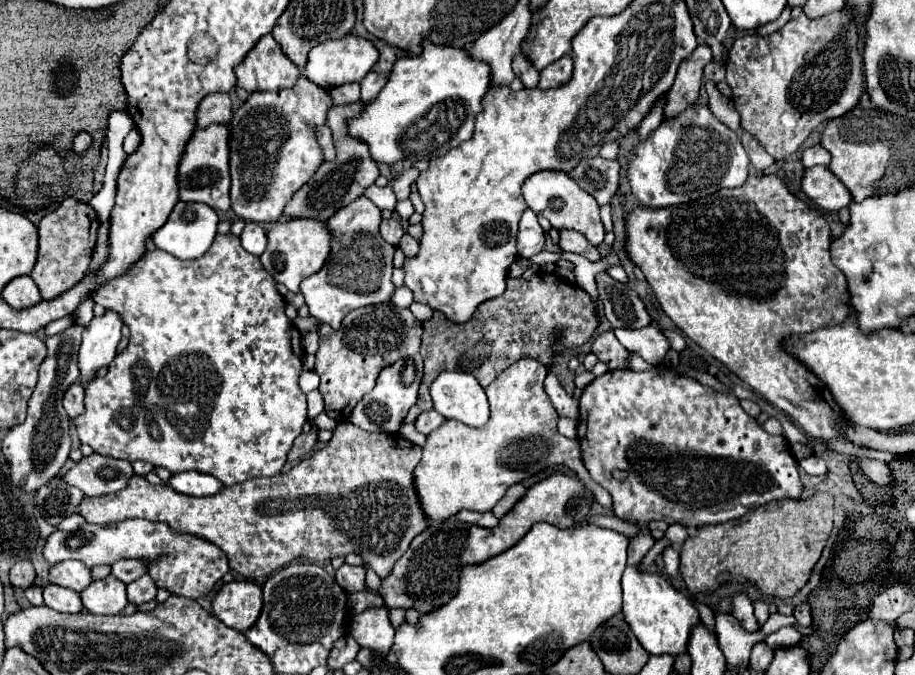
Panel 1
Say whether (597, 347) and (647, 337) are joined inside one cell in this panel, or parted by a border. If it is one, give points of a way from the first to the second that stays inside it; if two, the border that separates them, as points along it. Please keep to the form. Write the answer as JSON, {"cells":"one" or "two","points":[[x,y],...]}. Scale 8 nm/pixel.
{"cells":"two","points":[[612,330],[615,334],[615,337],[617,337],[617,339],[619,340],[619,343],[621,343],[621,345],[625,347],[625,349],[628,352]]}

